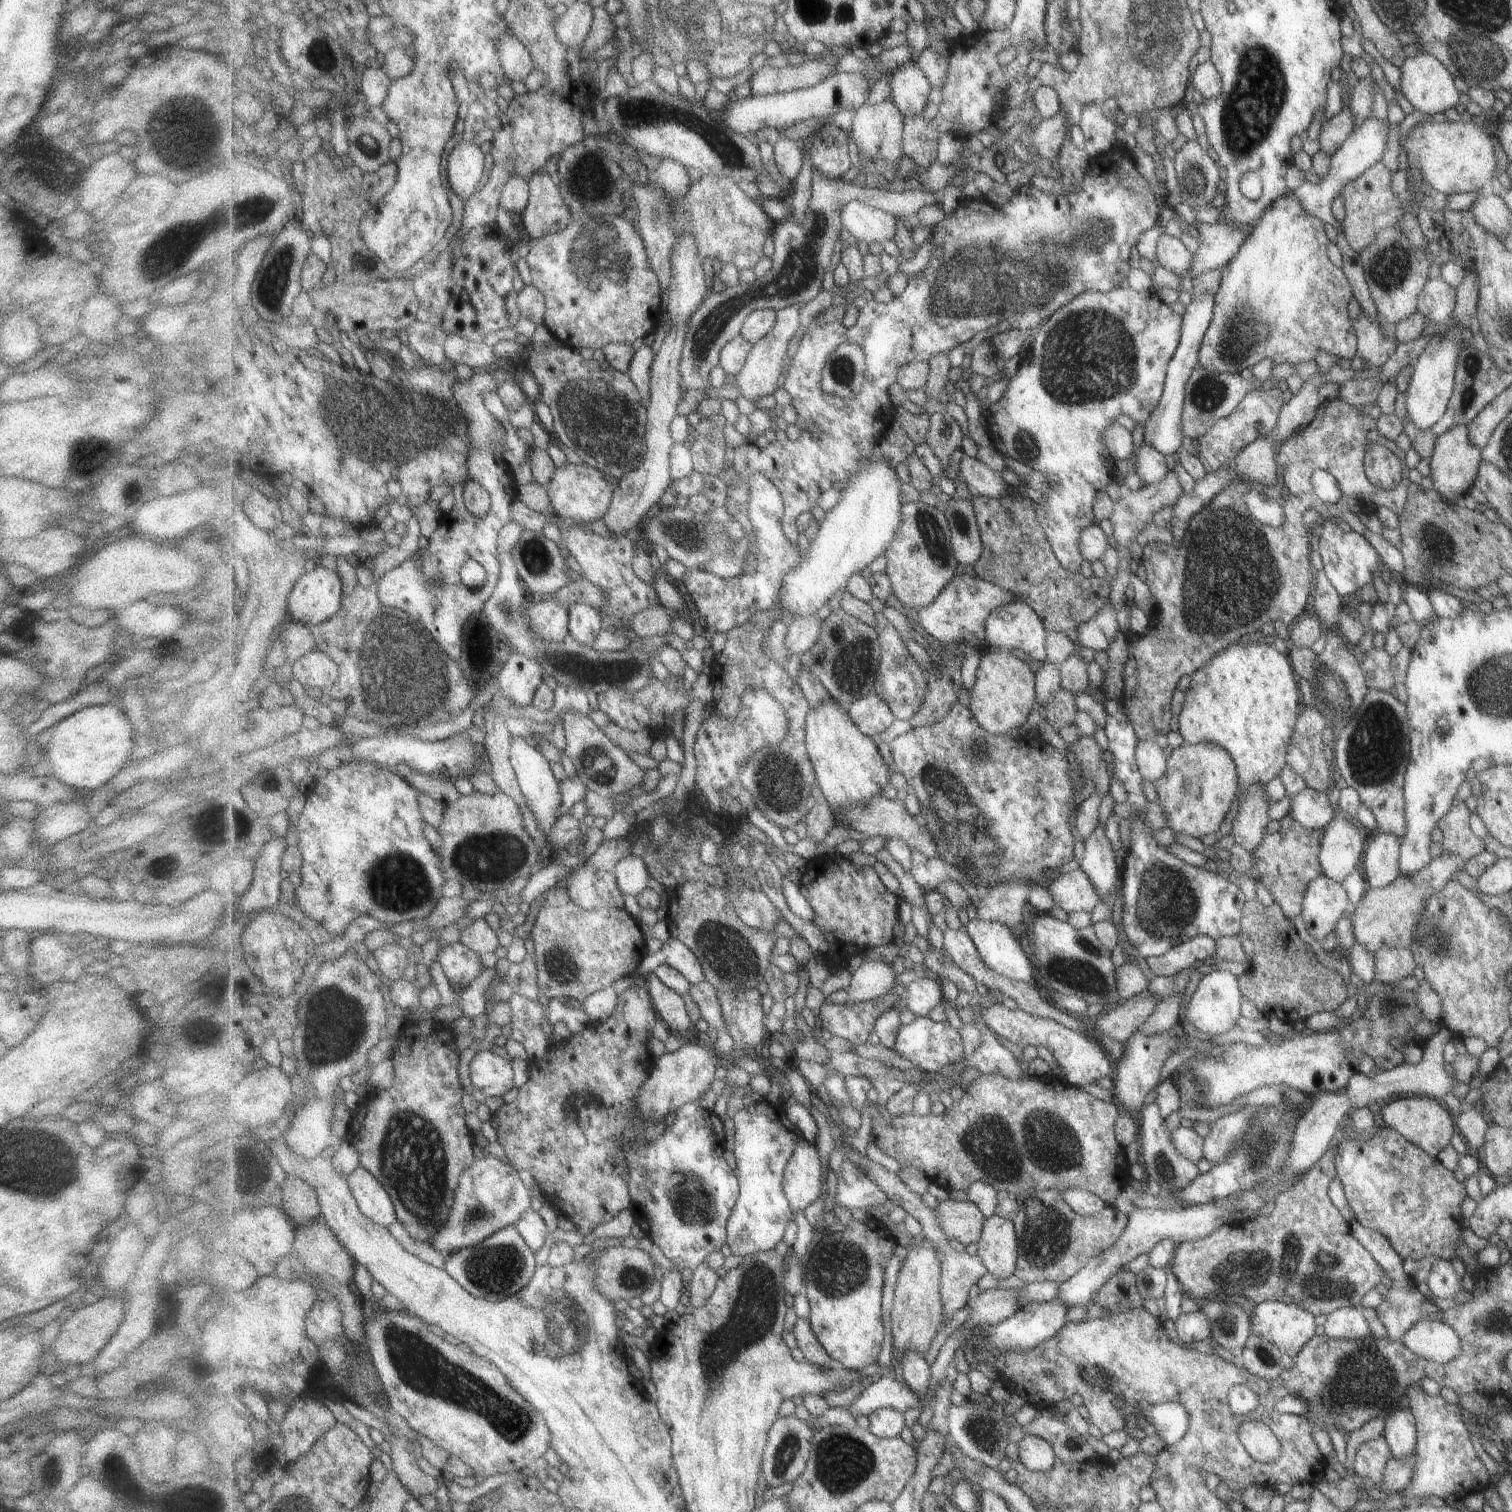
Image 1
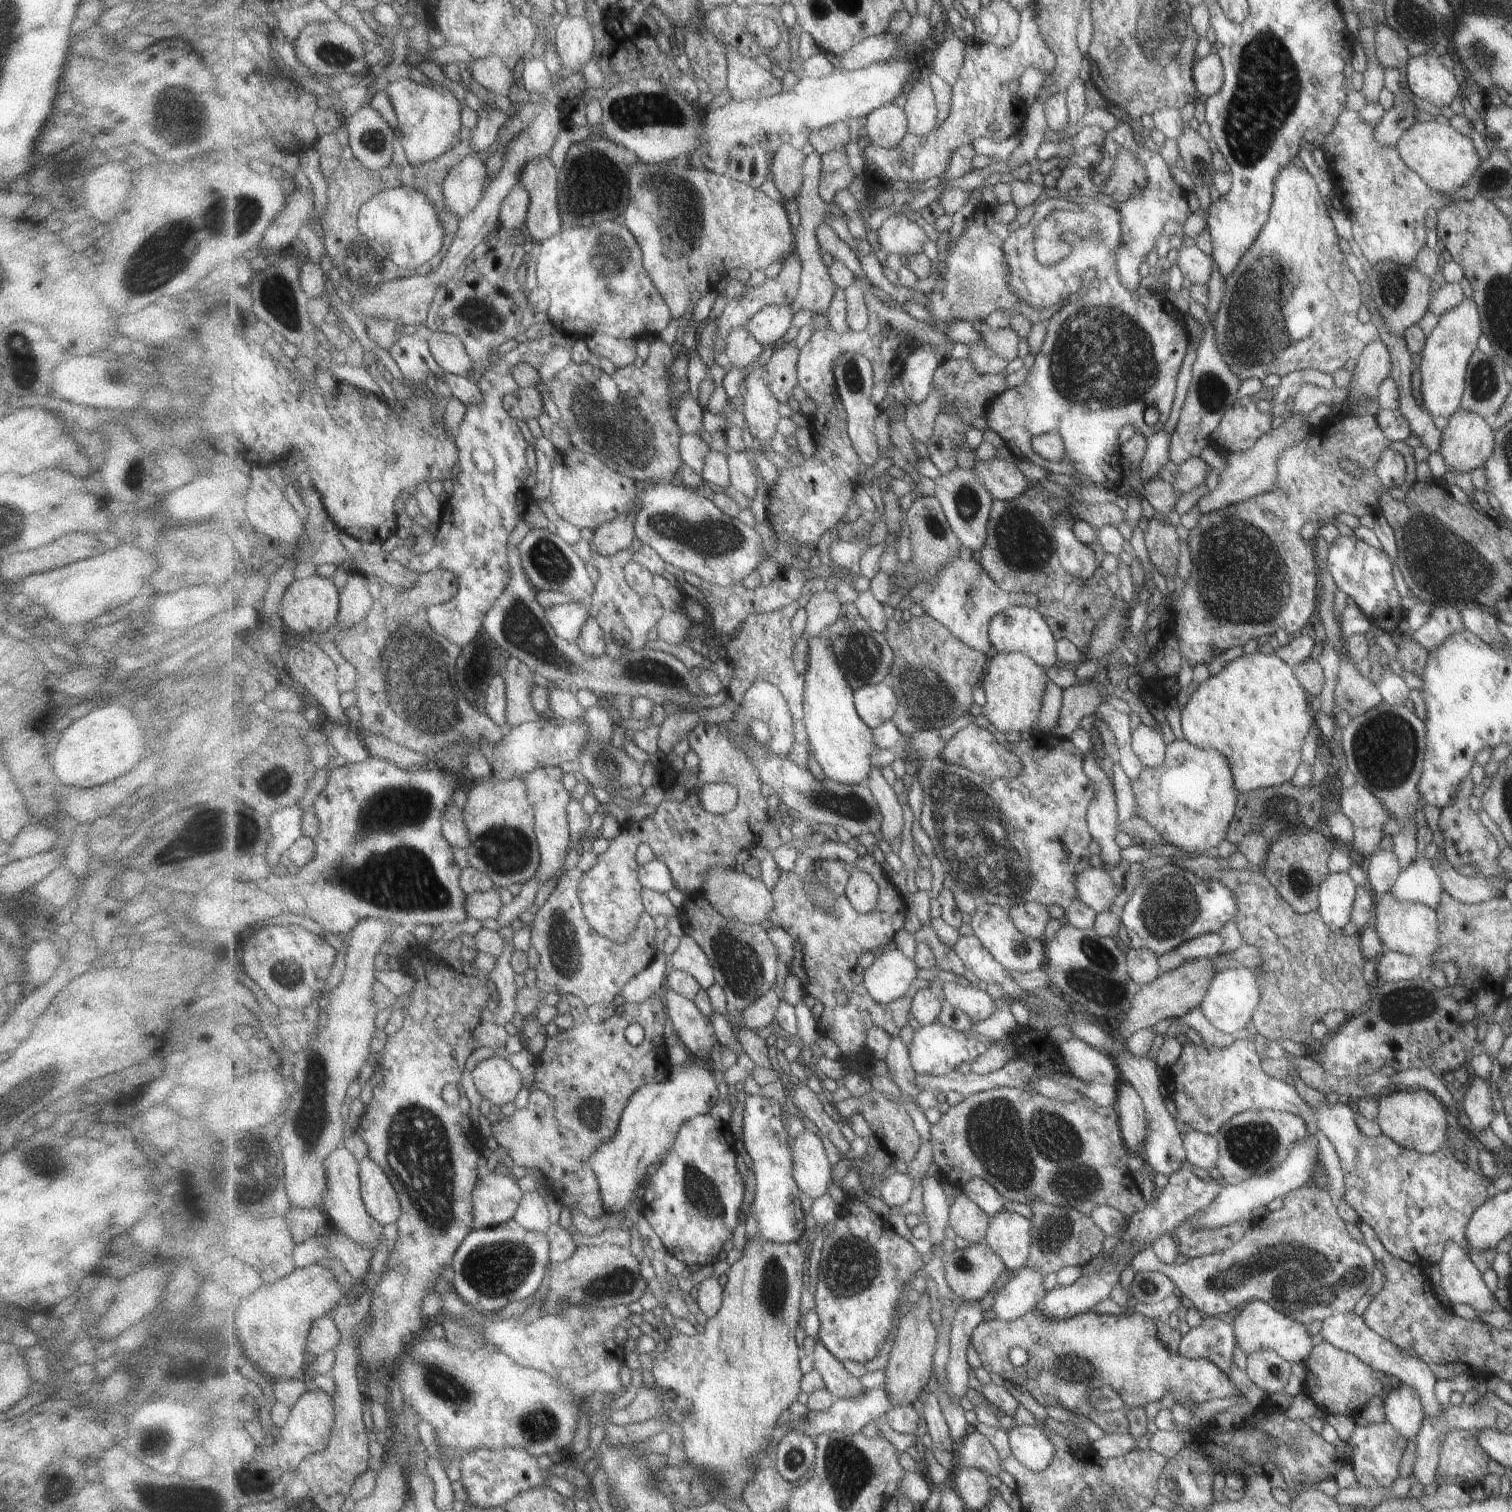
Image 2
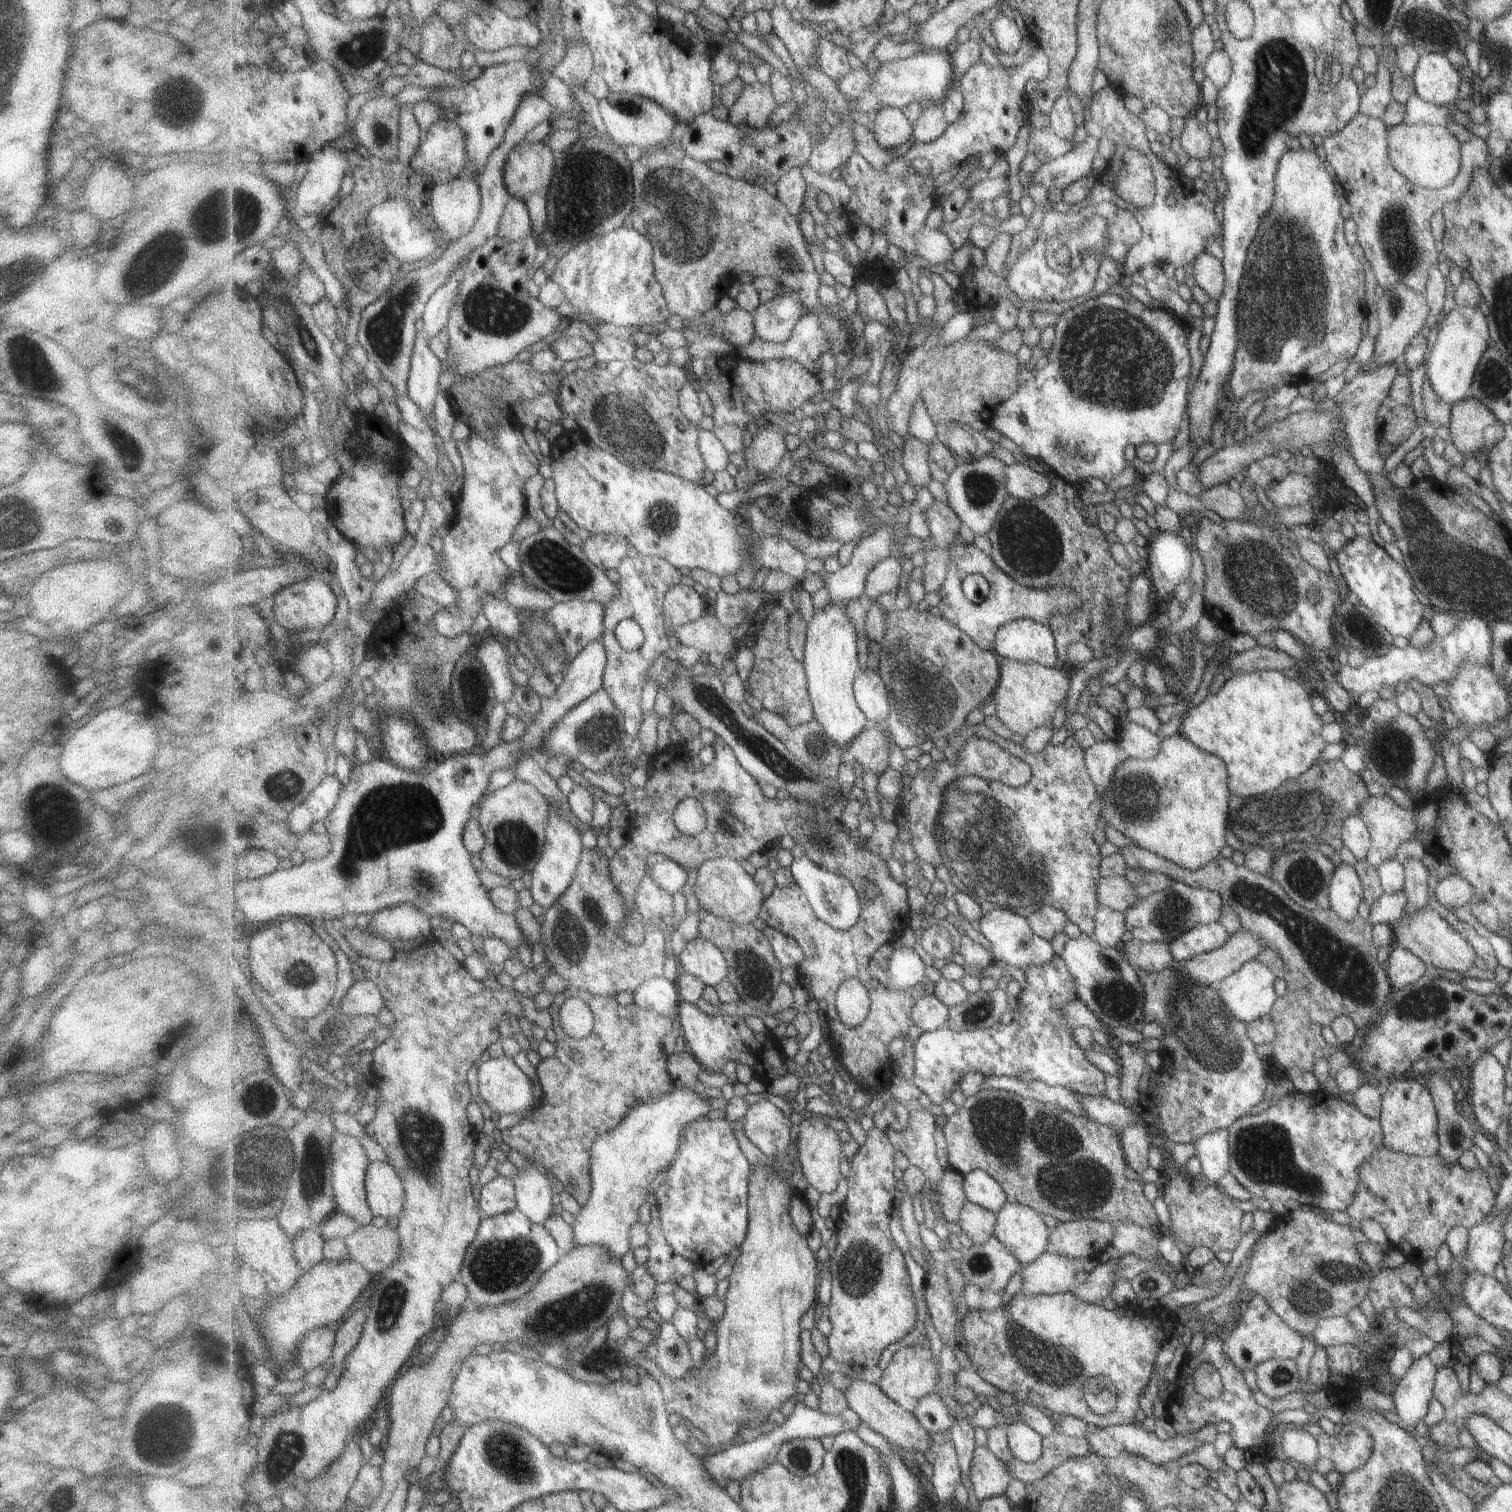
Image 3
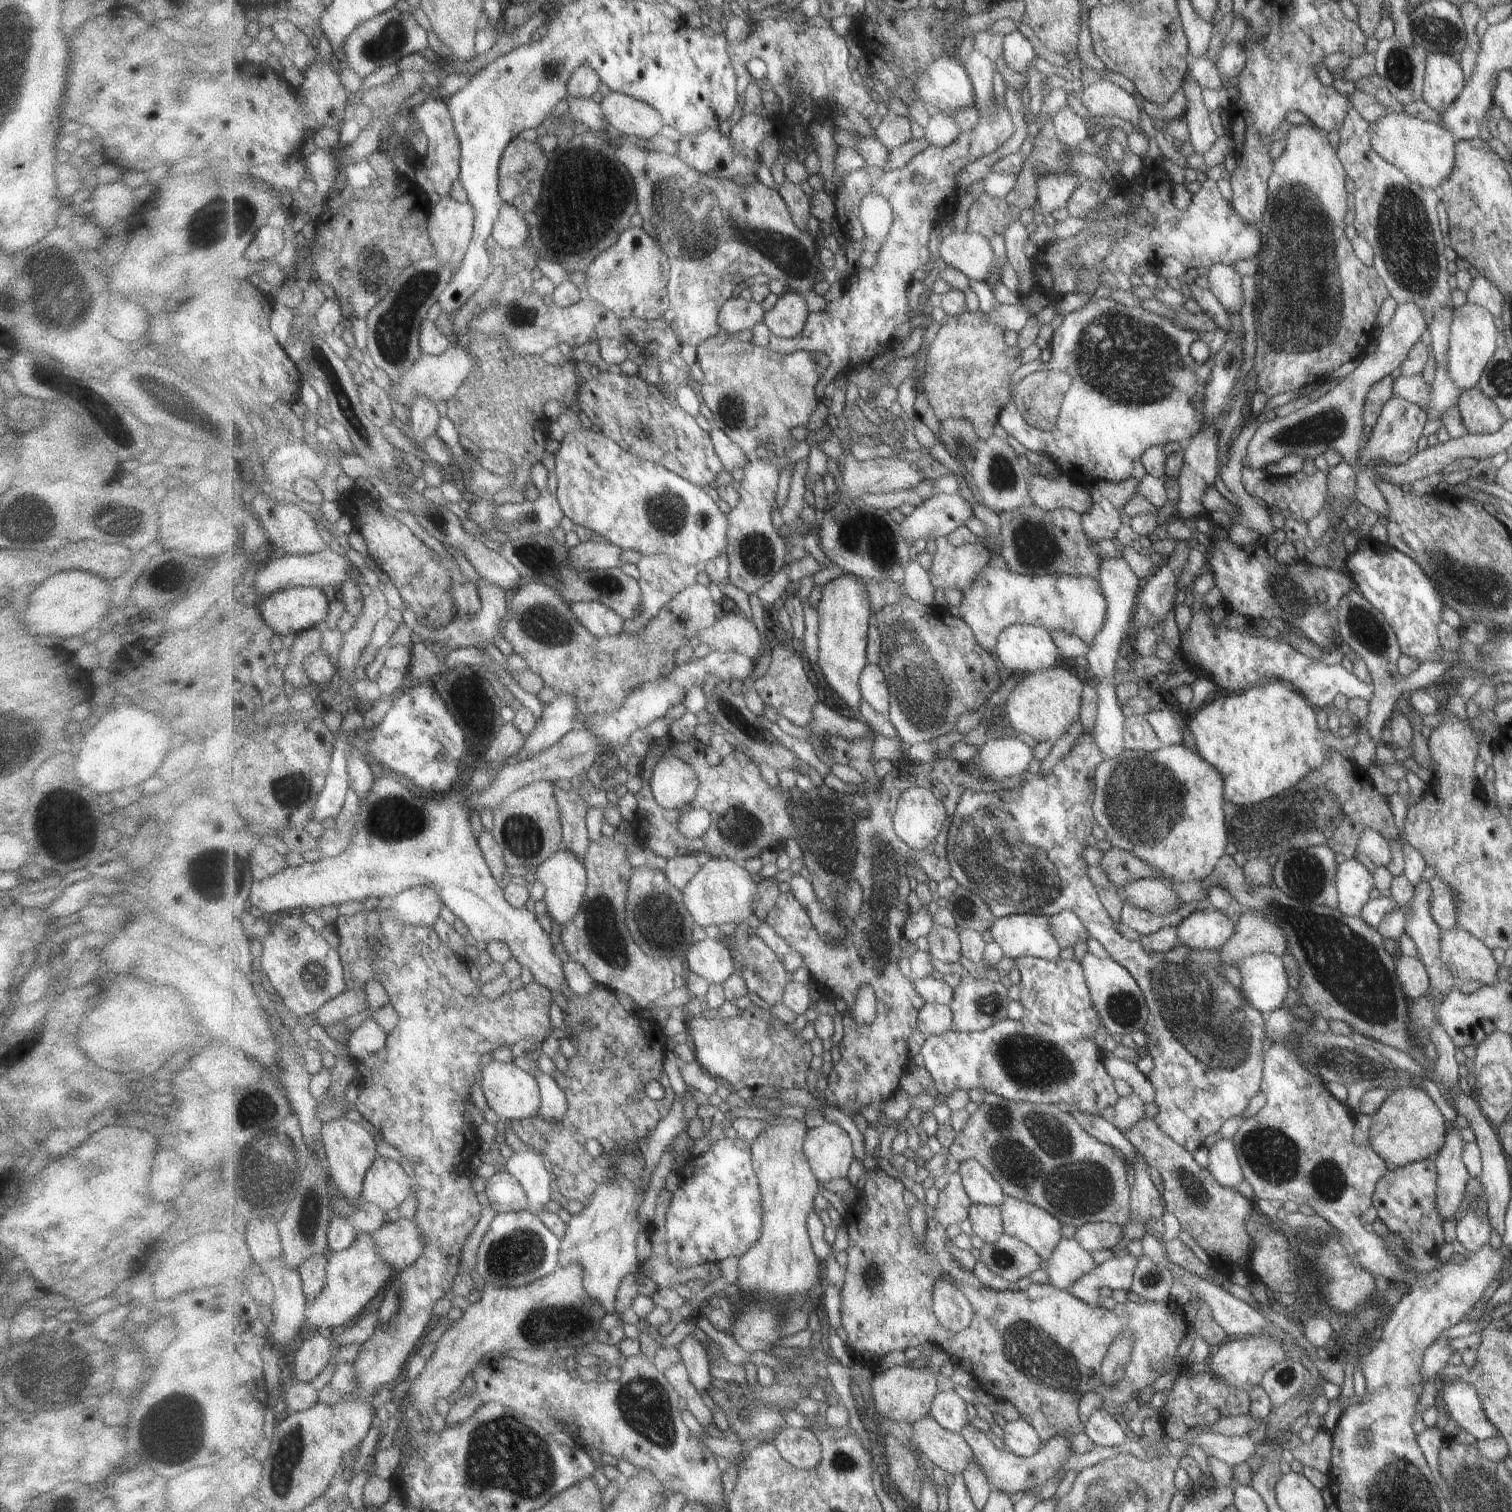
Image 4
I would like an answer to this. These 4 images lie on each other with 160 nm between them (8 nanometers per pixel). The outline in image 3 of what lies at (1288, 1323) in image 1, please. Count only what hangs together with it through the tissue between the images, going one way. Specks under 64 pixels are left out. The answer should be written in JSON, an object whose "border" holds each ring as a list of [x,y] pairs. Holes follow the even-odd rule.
{"border":[[[1253,1296],[1249,1302],[1242,1305],[1239,1320],[1235,1322],[1235,1328],[1231,1334],[1223,1340],[1224,1356],[1240,1372],[1252,1370],[1255,1364],[1269,1358],[1295,1359],[1302,1348],[1302,1337],[1298,1336],[1287,1324],[1284,1324],[1259,1296]]]}

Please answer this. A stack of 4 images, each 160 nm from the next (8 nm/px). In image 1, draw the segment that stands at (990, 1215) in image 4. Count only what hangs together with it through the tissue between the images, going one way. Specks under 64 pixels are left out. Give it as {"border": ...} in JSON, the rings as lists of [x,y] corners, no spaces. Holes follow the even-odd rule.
{"border":[[[945,1199],[940,1201],[936,1207],[936,1215],[940,1220],[942,1229],[948,1234],[948,1237],[956,1238],[963,1245],[971,1244],[971,1242],[978,1242],[981,1238],[983,1229],[986,1224],[986,1216],[981,1212],[978,1205],[973,1204],[973,1202],[967,1201],[957,1201]]]}

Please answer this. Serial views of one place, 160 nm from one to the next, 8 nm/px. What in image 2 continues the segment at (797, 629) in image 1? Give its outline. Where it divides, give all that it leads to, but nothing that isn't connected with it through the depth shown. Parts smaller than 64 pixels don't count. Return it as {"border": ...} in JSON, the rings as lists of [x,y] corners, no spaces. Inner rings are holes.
{"border":[[[824,589],[810,597],[805,607],[808,620],[803,634],[808,636],[809,642],[839,618],[843,605],[835,589]]]}

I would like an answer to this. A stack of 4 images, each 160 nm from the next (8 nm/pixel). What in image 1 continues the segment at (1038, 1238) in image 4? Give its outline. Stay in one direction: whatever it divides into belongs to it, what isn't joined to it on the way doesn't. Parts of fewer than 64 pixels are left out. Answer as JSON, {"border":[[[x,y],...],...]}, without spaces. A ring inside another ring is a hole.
{"border":[[[996,1212],[986,1219],[976,1254],[995,1279],[1003,1280],[1013,1275],[1018,1267],[1019,1243],[1013,1217]]]}

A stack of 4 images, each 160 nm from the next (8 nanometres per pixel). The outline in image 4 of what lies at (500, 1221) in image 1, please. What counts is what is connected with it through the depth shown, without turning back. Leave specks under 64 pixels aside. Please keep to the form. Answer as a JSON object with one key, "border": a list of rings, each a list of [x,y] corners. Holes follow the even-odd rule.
{"border":[[[509,1171],[495,1173],[486,1180],[486,1196],[496,1213],[528,1208],[526,1189]]]}

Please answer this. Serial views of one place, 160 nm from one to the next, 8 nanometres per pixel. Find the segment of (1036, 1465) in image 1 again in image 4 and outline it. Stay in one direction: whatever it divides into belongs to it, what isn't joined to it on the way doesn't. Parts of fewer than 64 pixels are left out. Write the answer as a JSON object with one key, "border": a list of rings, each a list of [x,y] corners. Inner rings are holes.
{"border":[[[1025,1419],[1009,1421],[1004,1426],[1004,1449],[1022,1457],[1030,1457],[1039,1452],[1044,1440],[1037,1429]]]}

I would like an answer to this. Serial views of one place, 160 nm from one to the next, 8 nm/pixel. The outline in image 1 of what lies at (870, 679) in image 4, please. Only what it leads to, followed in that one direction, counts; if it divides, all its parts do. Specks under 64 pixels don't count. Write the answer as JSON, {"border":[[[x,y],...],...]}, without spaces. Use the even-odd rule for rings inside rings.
{"border":[[[877,693],[858,698],[849,706],[849,714],[857,728],[870,737],[887,730],[896,719],[891,707]]]}

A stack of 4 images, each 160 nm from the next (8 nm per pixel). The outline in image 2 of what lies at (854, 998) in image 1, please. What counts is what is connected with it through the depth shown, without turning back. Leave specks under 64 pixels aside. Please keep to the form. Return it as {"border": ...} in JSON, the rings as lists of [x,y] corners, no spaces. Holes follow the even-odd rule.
{"border":[[[902,950],[882,953],[863,971],[863,987],[880,1003],[892,1003],[903,996],[916,981],[920,966]]]}

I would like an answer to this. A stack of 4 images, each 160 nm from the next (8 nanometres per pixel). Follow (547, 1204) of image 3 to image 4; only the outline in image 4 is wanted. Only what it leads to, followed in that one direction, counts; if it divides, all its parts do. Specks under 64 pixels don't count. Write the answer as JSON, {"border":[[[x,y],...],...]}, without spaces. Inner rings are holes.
{"border":[[[523,1147],[506,1159],[505,1170],[509,1171],[526,1189],[528,1208],[541,1213],[547,1202],[555,1198],[556,1181],[551,1178],[546,1159],[541,1153]]]}

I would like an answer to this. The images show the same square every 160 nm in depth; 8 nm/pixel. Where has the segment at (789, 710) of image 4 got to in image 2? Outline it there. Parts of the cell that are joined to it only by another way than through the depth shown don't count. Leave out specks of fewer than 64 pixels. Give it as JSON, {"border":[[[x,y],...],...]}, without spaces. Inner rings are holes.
{"border":[[[799,602],[788,604],[779,610],[768,613],[755,613],[749,615],[742,626],[731,636],[726,644],[724,657],[727,664],[733,669],[733,679],[725,690],[729,698],[744,697],[747,690],[757,681],[767,681],[777,685],[790,706],[794,718],[795,742],[788,752],[788,759],[799,766],[808,768],[810,757],[810,744],[804,721],[804,686],[805,677],[796,671],[794,667],[794,644],[795,639],[791,629],[791,620],[799,610]]]}

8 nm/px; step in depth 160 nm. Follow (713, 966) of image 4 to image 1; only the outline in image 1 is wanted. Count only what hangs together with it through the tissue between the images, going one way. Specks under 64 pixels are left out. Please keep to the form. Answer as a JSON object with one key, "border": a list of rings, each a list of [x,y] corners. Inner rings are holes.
{"border":[[[671,937],[657,951],[647,958],[645,966],[647,968],[657,968],[659,965],[668,964],[676,968],[683,976],[687,977],[692,984],[697,984],[706,980],[706,972],[704,971],[702,961],[683,941],[678,938]]]}

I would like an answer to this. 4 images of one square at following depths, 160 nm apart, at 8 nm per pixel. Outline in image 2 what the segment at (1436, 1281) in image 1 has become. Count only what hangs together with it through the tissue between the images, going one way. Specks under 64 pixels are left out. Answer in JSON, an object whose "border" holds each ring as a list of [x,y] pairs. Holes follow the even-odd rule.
{"border":[[[1455,1241],[1447,1242],[1436,1262],[1441,1274],[1440,1286],[1445,1302],[1469,1304],[1476,1313],[1489,1312],[1495,1306],[1493,1292],[1481,1280],[1481,1273],[1469,1261],[1468,1252]]]}

